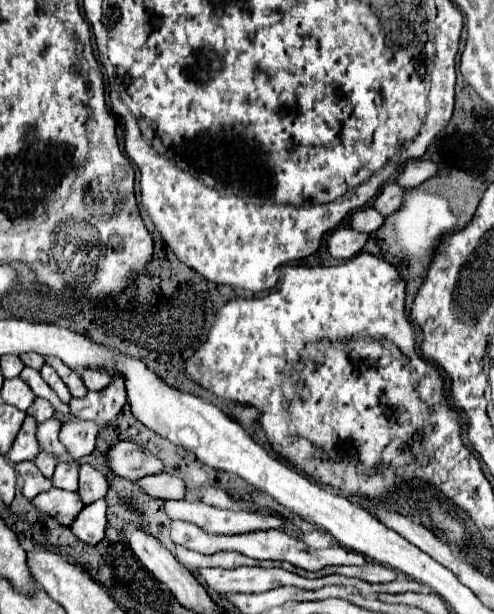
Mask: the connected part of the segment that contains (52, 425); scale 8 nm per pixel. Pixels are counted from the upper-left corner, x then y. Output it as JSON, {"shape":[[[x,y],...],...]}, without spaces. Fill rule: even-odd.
{"shape":[[[50,418],[50,420],[42,422],[42,424],[38,424],[36,436],[40,440],[40,448],[46,450],[46,452],[50,452],[50,454],[54,454],[54,456],[62,456],[66,452],[64,446],[60,444],[60,440],[58,440],[62,424],[64,422],[58,420],[58,418]]]}

